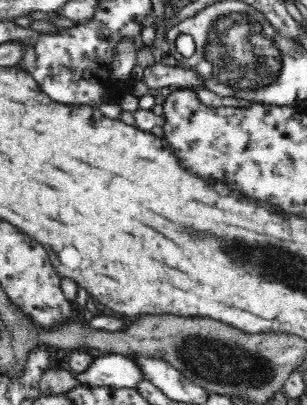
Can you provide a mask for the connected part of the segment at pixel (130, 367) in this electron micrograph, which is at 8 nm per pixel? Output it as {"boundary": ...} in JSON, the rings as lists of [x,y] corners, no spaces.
{"boundary":[[[97,354],[85,371],[69,371],[79,388],[134,388],[141,379],[139,368],[123,354]]]}

